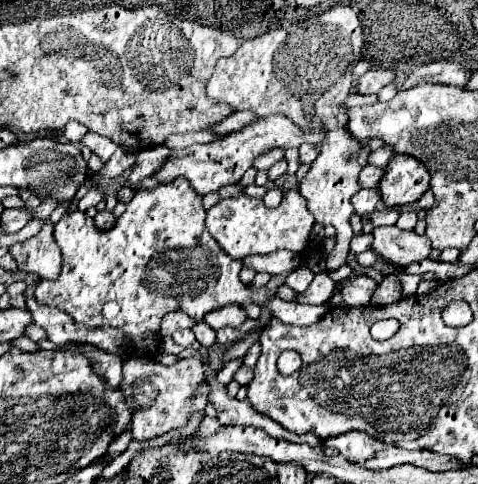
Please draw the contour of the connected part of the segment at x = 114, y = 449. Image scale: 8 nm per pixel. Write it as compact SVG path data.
M123 433L121 437L117 437L111 445L109 445L109 451L107 451L107 461L113 461L115 457L119 457L119 453L123 453L127 449L127 445L131 443L131 433Z

